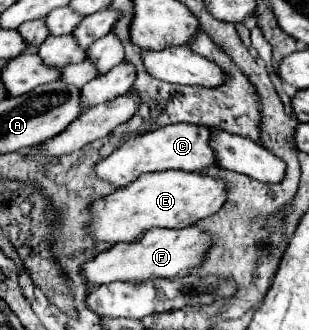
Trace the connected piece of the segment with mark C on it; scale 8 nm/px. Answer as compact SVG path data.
M170 124L126 140L118 150L114 150L110 156L94 164L94 174L96 178L110 182L114 186L126 186L130 184L130 180L136 180L144 172L164 172L164 170L196 172L212 164L214 164L214 156L212 156L212 148L208 146L206 126Z

